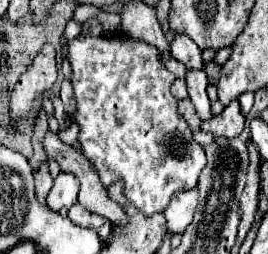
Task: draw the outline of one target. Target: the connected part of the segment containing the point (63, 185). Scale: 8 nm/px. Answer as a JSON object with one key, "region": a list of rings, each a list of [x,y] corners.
{"region":[[[60,174],[54,180],[54,186],[46,198],[48,206],[58,212],[62,208],[70,208],[78,200],[78,178],[72,174]]]}

